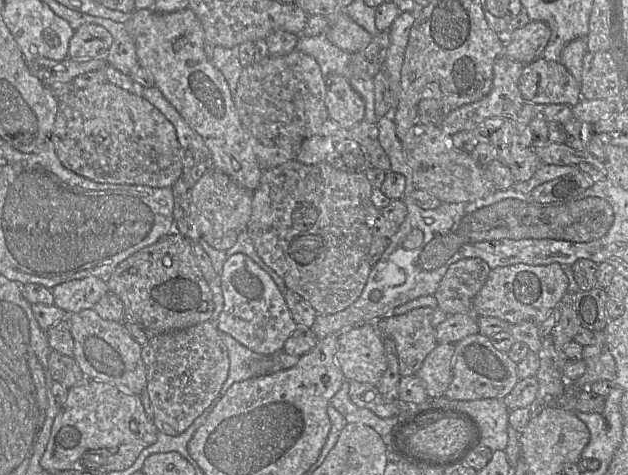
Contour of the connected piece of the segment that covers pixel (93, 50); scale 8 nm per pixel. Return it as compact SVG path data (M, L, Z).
M97 24L82 25L75 30L68 48L68 57L76 60L106 58L112 45L110 32Z

